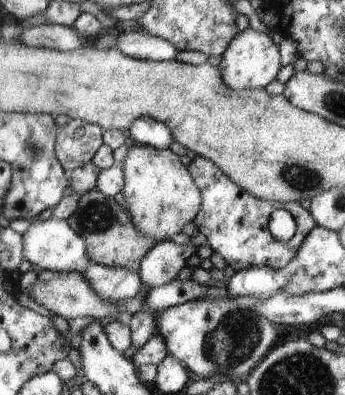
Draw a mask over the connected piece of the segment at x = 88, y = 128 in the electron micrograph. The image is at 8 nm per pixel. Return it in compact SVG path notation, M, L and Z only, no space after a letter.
M74 118L61 128L57 137L57 156L68 174L92 162L96 152L105 144L104 132L99 125Z

